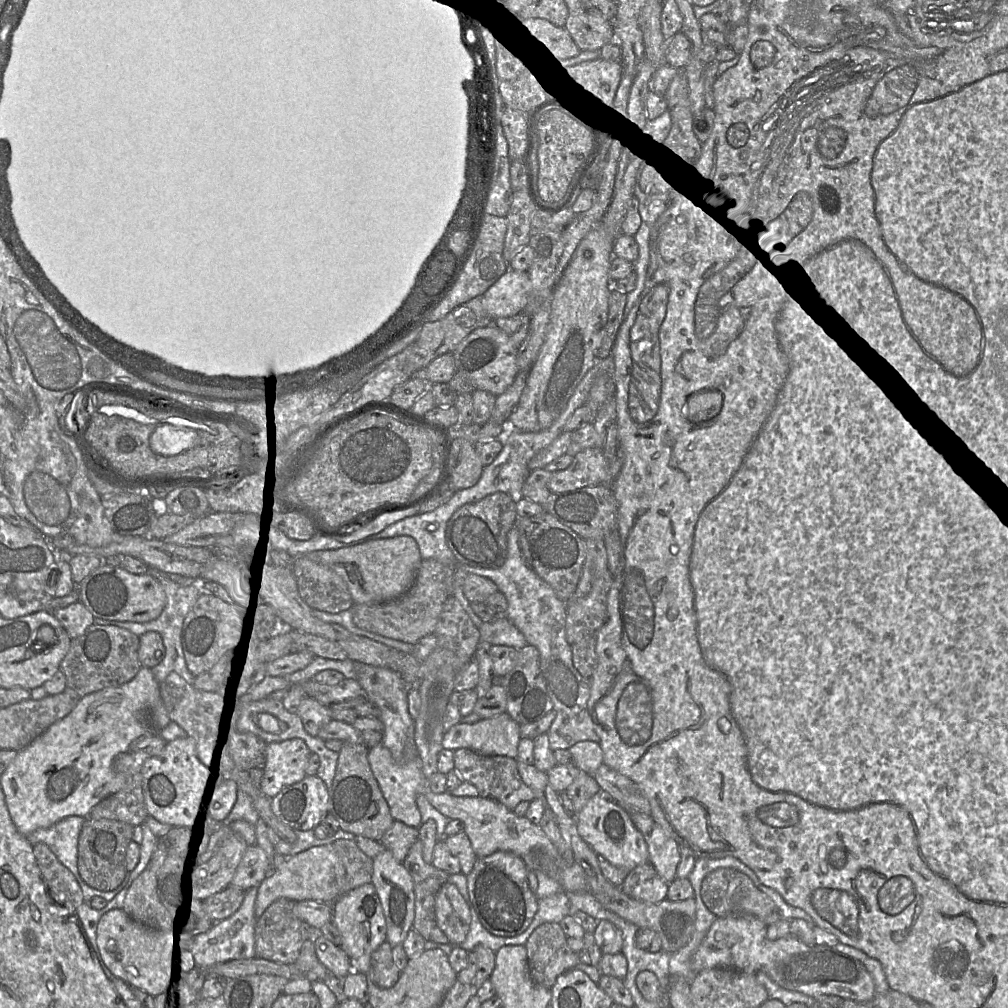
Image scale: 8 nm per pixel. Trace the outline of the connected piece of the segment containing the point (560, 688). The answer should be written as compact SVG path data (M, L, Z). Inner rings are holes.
M513 527L507 536L507 556L498 569L485 569L458 564L454 574L453 594L467 613L475 627L482 623L470 607L463 592L464 579L468 574L476 574L493 581L506 598L507 618L525 637L527 644L534 646L540 655L540 671L544 678L547 693L556 711L549 731L550 748L569 749L580 741L593 741L600 744L600 738L594 730L594 724L588 711L591 694L591 680L584 678L573 665L572 650L566 640L566 603L559 600L552 587L542 580L525 562L519 548L519 531Z

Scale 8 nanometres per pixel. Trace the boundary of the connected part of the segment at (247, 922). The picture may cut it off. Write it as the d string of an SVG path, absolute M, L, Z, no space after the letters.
M249 889L236 913L229 918L216 922L215 925L201 938L199 938L199 951L202 952L203 967L213 968L215 965L230 960L254 958L255 953L255 903L257 889Z

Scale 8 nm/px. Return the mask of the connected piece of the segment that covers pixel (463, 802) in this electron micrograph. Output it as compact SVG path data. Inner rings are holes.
M431 791L426 798L447 818L463 822L464 832L478 858L489 856L497 851L512 852L523 859L528 871L544 873L557 881L565 893L588 892L586 874L580 864L577 862L567 864L541 827L533 824L525 816L518 817L502 803L481 796L455 796L448 791L441 794Z

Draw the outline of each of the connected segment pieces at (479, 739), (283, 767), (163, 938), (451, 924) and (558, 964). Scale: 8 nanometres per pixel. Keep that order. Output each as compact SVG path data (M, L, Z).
M506 712L477 723L458 723L444 733L444 749L467 748L478 754L517 758L520 725Z
M299 738L269 743L261 791L273 798L283 788L303 780L307 776L306 767L311 753L306 743Z
M113 909L98 922L96 944L99 956L109 971L129 986L157 997L176 974L179 938L172 929L153 929L130 918L122 909Z
M450 882L441 886L435 896L435 919L451 945L460 945L470 929L471 916L458 888Z
M557 923L538 926L525 943L528 967L532 979L539 985L551 989L559 975L580 964L579 957L568 947L567 936Z

